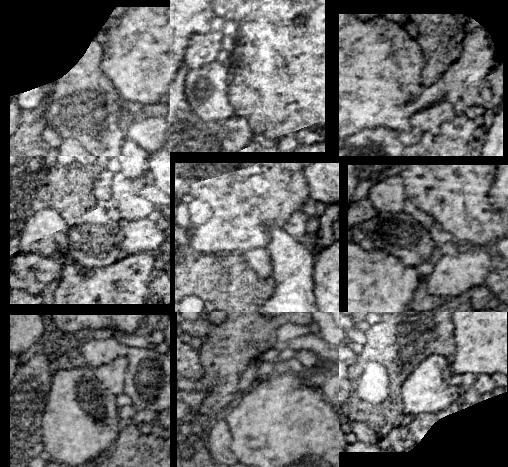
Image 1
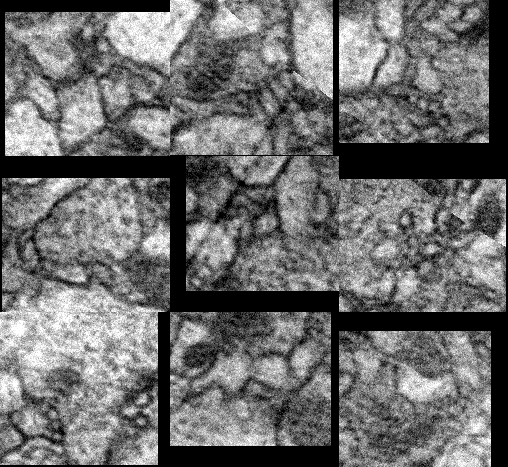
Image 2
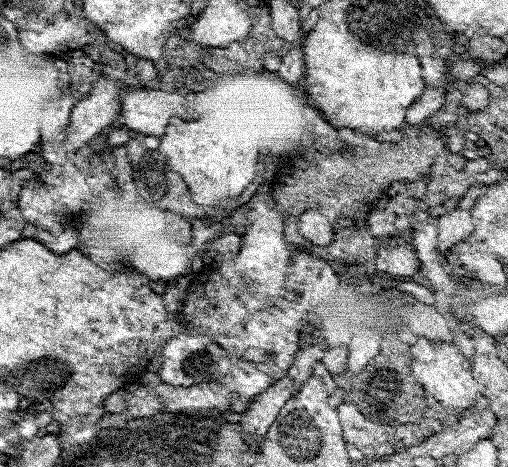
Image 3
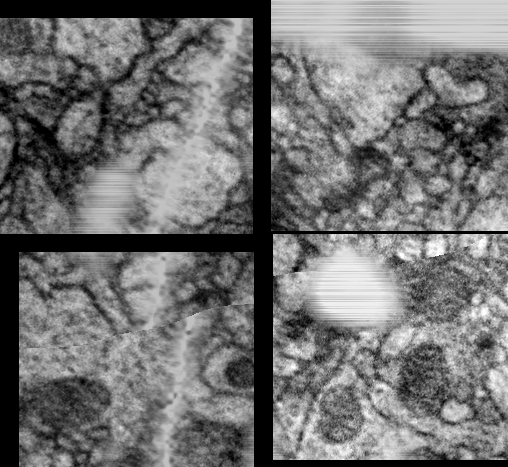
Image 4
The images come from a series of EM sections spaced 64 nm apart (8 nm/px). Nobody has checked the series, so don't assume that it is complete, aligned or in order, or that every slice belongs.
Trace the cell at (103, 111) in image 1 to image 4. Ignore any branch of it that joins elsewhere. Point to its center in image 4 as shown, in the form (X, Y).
(343, 429)

